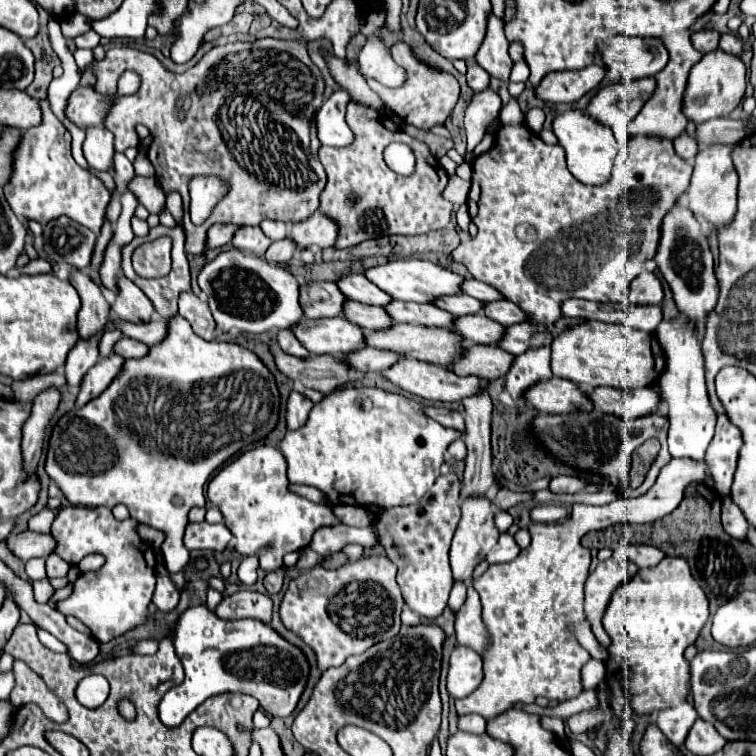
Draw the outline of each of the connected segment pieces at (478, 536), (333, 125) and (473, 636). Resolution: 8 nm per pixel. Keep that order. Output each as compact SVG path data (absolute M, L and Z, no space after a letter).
M468 496L462 500L462 518L458 522L458 528L452 538L452 548L450 548L450 566L454 572L456 580L468 582L472 578L472 570L478 562L484 560L484 556L496 546L498 542L498 528L494 524L494 512L492 512L492 502L488 496Z
M338 88L320 108L316 116L318 124L318 138L326 146L342 148L350 146L354 142L354 132L348 128L344 116L346 116L346 104L350 102L350 94L344 88Z
M468 586L468 596L466 602L462 604L462 608L456 612L456 622L454 622L454 630L456 630L456 640L460 644L470 646L472 650L476 650L478 654L484 652L484 648L488 646L486 638L488 632L484 628L484 622L480 618L482 606L478 600L478 592L474 590L474 586Z

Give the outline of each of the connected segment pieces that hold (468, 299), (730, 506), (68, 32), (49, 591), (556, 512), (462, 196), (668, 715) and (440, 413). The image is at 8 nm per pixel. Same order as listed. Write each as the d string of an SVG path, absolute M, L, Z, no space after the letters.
M456 294L456 296L446 296L446 298L438 298L434 302L436 306L452 312L454 316L466 316L466 314L480 314L482 308L486 306L482 300L474 300L472 296L466 294Z
M726 496L722 498L722 526L724 530L740 540L746 540L746 532L748 532L748 522L742 514L742 510L738 506L734 506L732 498Z
M80 12L68 14L64 20L60 20L60 24L62 24L62 34L68 40L72 40L72 38L76 38L76 36L80 36L80 34L90 30L90 18L82 16Z
M46 578L46 580L38 580L38 582L34 582L32 586L34 586L34 600L36 600L38 604L46 604L46 602L52 598L52 594L54 594L54 588L50 586L48 578Z
M542 505L530 510L530 517L534 522L556 522L569 515L569 511L562 506Z
M454 174L450 176L450 182L444 190L444 198L450 200L454 206L462 206L468 198L468 190L470 190L470 182L466 182Z
M684 700L682 704L674 706L674 708L668 708L664 712L658 712L658 718L656 718L656 726L662 730L662 734L676 746L682 746L686 736L688 736L688 730L692 728L694 720L696 720L696 710L694 706Z
M422 406L422 408L424 408L424 414L426 414L426 416L430 416L432 420L438 420L442 426L456 428L456 430L462 430L462 428L464 428L462 414L460 414L460 412L456 412L456 410L436 408L436 406Z

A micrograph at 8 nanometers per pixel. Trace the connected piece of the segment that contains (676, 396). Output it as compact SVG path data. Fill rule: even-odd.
M678 316L662 322L656 330L656 336L666 356L666 368L658 380L658 386L664 402L668 404L666 418L670 422L670 430L668 430L670 454L674 458L704 460L706 448L714 436L716 414L710 408L708 392L704 384L704 356L702 356L698 328L692 320Z

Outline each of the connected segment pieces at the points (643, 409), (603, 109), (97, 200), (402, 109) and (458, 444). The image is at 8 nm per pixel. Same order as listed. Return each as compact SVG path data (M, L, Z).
M594 388L588 392L596 408L606 414L616 414L622 420L636 420L652 414L660 404L660 396L652 388L638 388L632 392L618 388Z
M654 78L608 84L596 92L596 96L586 106L586 112L604 126L630 122L636 118L642 104L652 96L654 88Z
M40 100L40 106L44 112L42 124L24 130L16 170L4 186L6 202L18 218L36 220L44 226L58 216L68 216L98 234L104 224L104 210L110 202L110 194L96 176L80 168L72 158L70 132L52 114L48 100Z
M399 42L392 46L391 55L394 61L404 68L406 72L406 82L400 88L386 88L386 86L376 86L374 80L368 80L370 88L374 88L378 92L378 96L382 98L382 102L396 114L400 116L406 124L412 124L416 128L434 128L446 122L446 118L450 116L450 112L454 110L458 96L460 96L460 86L456 82L456 78L452 74L446 72L438 72L434 68L424 66L422 62L418 62L410 48L406 43Z
M460 438L460 440L452 442L452 444L448 446L448 454L450 454L454 460L464 460L464 458L466 458L466 444L464 444L464 440Z

